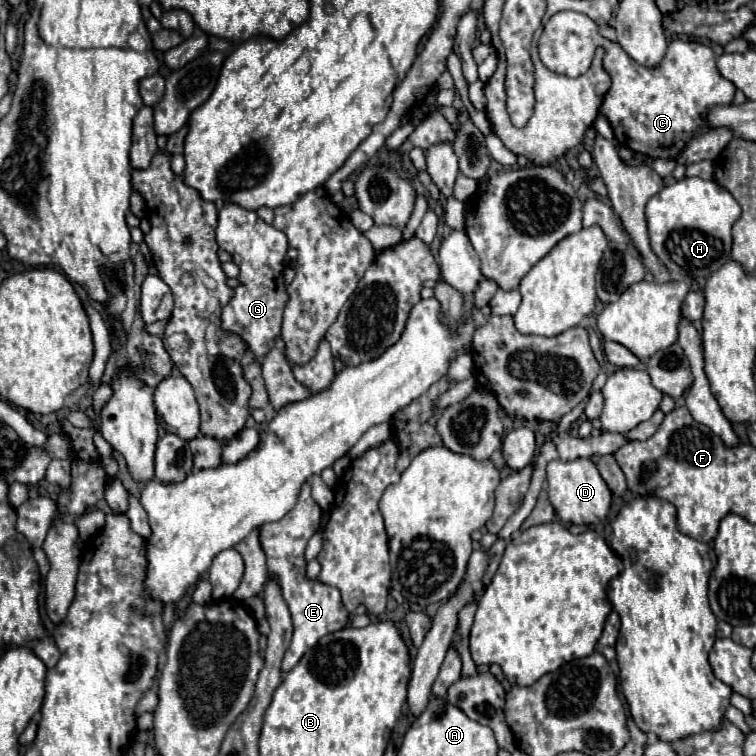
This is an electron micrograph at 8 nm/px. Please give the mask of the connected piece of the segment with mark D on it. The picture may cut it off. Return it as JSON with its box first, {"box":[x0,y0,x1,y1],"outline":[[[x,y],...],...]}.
{"box":[546,459,612,525],"outline":[[[590,459],[550,461],[546,465],[546,483],[548,483],[548,501],[552,503],[560,521],[574,525],[592,525],[606,519],[612,505],[612,493]]]}

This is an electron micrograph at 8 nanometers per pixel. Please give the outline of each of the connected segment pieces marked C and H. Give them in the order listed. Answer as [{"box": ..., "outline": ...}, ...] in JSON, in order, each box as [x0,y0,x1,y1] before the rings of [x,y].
[{"box":[600,37,736,159],"outline":[[[674,37],[666,49],[666,55],[658,67],[642,67],[640,63],[634,63],[626,51],[614,41],[604,39],[600,43],[606,53],[604,53],[604,71],[612,77],[612,87],[608,89],[604,103],[600,107],[600,113],[606,115],[606,119],[612,125],[614,137],[622,147],[628,147],[636,153],[644,153],[652,159],[676,159],[678,153],[686,147],[686,143],[692,139],[696,131],[708,131],[708,127],[702,125],[702,115],[706,115],[708,109],[714,105],[730,105],[734,99],[736,87],[724,79],[716,67],[714,51],[696,41],[684,41]]]},{"box":[646,177,740,283],"outline":[[[684,177],[666,185],[646,203],[650,247],[674,279],[704,283],[730,259],[732,225],[740,217],[740,205],[718,183],[700,177]]]}]

